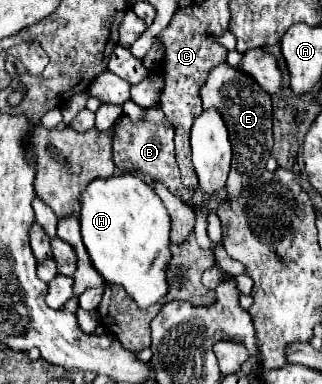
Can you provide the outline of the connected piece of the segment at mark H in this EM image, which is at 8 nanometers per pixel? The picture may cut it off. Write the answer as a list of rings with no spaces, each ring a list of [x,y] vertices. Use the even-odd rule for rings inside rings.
[[[127,172],[93,180],[81,194],[79,202],[83,244],[91,256],[93,268],[103,280],[123,286],[139,308],[149,308],[165,296],[169,290],[165,270],[171,260],[169,214],[153,188]]]

